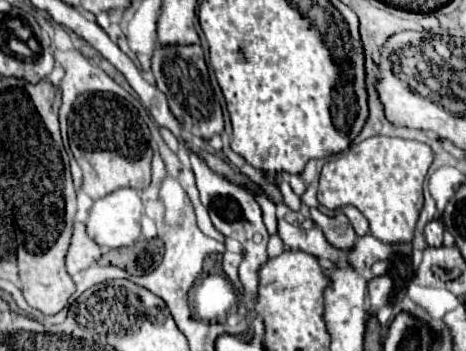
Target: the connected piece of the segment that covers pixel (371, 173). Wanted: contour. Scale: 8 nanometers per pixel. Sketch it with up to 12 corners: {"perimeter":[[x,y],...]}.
{"perimeter":[[374,136],[324,164],[318,202],[412,240],[434,154]]}

